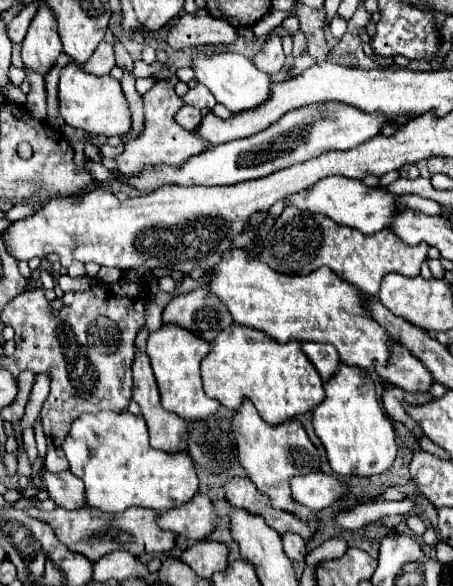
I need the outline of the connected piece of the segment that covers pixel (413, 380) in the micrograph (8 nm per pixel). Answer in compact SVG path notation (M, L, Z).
M395 346L389 364L377 364L375 372L383 380L409 392L429 392L431 384L435 382L429 370L423 366L423 362L417 360L405 346Z

